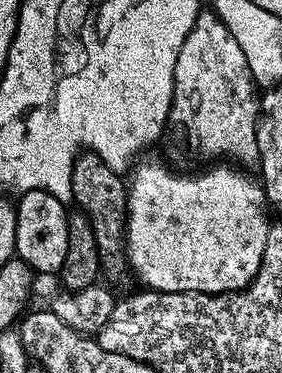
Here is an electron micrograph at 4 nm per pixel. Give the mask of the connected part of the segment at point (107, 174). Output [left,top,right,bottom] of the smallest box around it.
[71,152,127,283]

